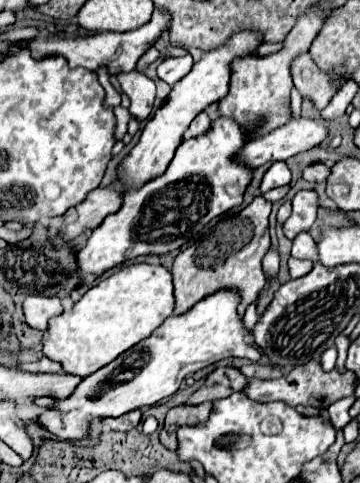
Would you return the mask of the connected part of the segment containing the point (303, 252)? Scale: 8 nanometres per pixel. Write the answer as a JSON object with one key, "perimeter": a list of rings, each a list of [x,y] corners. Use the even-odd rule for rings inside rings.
{"perimeter":[[[300,233],[294,239],[292,257],[302,257],[302,259],[314,259],[316,257],[316,241],[312,239],[310,233]]]}

